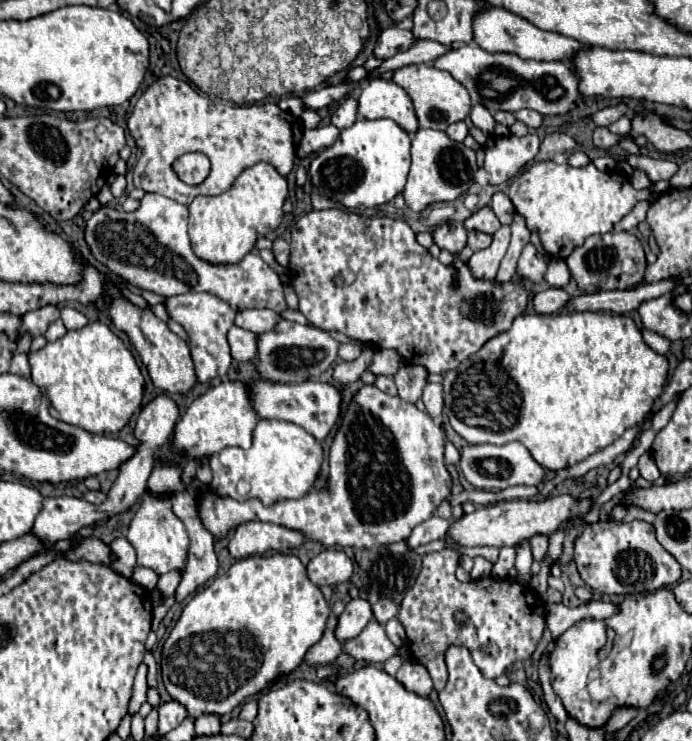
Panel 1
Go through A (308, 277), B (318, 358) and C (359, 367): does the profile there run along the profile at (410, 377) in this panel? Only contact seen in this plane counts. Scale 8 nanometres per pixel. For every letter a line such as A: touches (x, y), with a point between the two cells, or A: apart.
A: touches (419, 365)
B: apart
C: apart

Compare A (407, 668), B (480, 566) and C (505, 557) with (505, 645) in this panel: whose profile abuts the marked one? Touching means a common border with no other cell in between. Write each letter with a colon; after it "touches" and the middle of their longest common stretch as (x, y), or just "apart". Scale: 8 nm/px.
A: touches (425, 668)
B: touches (481, 577)
C: touches (499, 579)

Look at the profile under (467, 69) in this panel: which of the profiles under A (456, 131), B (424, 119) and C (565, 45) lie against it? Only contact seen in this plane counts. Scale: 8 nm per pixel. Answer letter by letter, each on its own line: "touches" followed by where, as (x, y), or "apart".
A: apart
B: touches (455, 80)
C: touches (517, 55)

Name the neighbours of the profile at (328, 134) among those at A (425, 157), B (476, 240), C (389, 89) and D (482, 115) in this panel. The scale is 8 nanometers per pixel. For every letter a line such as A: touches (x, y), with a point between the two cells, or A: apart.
A: apart
B: apart
C: apart
D: apart

